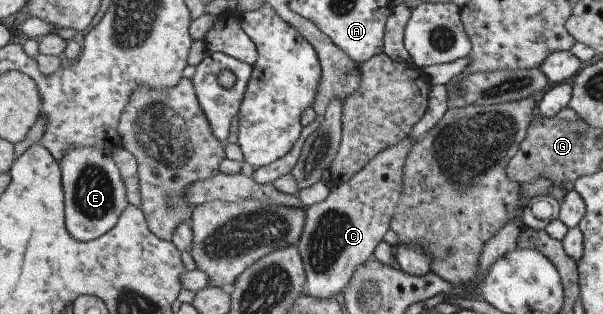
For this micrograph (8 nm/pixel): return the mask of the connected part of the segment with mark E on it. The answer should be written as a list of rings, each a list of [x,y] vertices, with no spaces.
[[[72,147],[64,151],[57,162],[63,192],[64,227],[76,241],[89,241],[110,231],[128,205],[126,187],[112,154],[111,150],[100,147]]]

